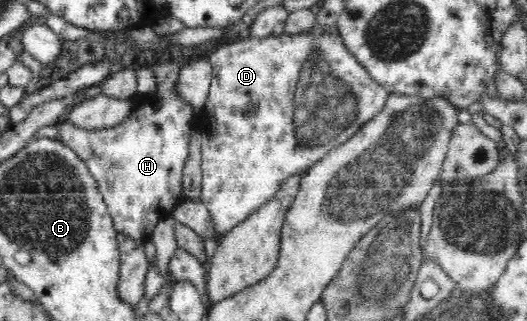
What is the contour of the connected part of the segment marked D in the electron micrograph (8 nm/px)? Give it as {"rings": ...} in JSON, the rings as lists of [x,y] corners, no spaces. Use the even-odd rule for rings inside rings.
{"rings":[[[315,23],[310,30],[301,31],[289,35],[289,33],[281,33],[275,36],[268,36],[265,38],[251,38],[247,40],[237,39],[234,42],[221,44],[219,48],[215,48],[211,52],[211,70],[212,80],[210,84],[210,91],[207,97],[207,102],[202,110],[199,112],[196,126],[202,134],[201,150],[202,150],[202,192],[200,202],[207,208],[211,214],[211,223],[214,224],[215,233],[219,235],[226,235],[229,230],[242,225],[250,218],[251,213],[257,212],[258,208],[266,205],[271,201],[282,188],[283,181],[286,178],[303,176],[311,167],[321,162],[327,154],[339,145],[350,140],[355,133],[359,132],[367,121],[373,120],[374,116],[381,112],[383,105],[387,102],[388,92],[379,83],[373,80],[373,77],[355,60],[349,49],[345,49],[343,39],[339,37],[339,33],[335,30],[335,26],[328,32],[323,31],[323,26]]]}

